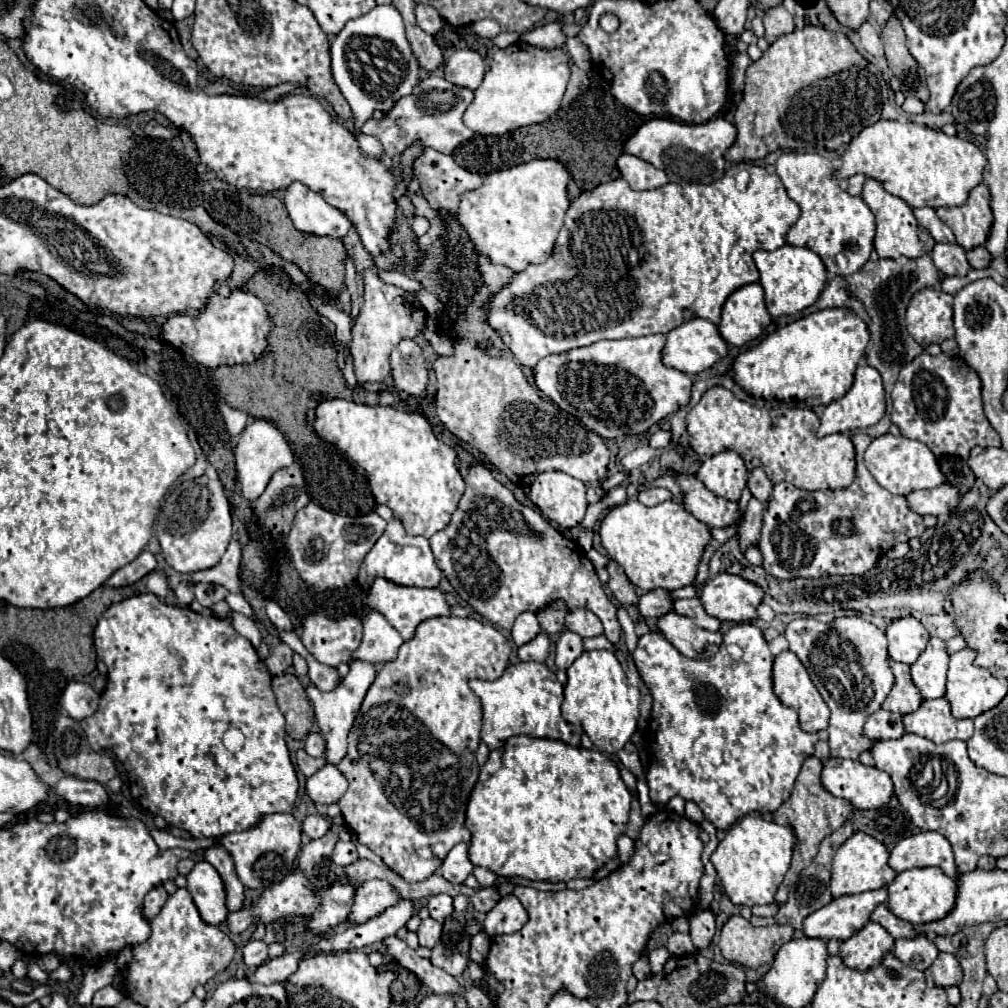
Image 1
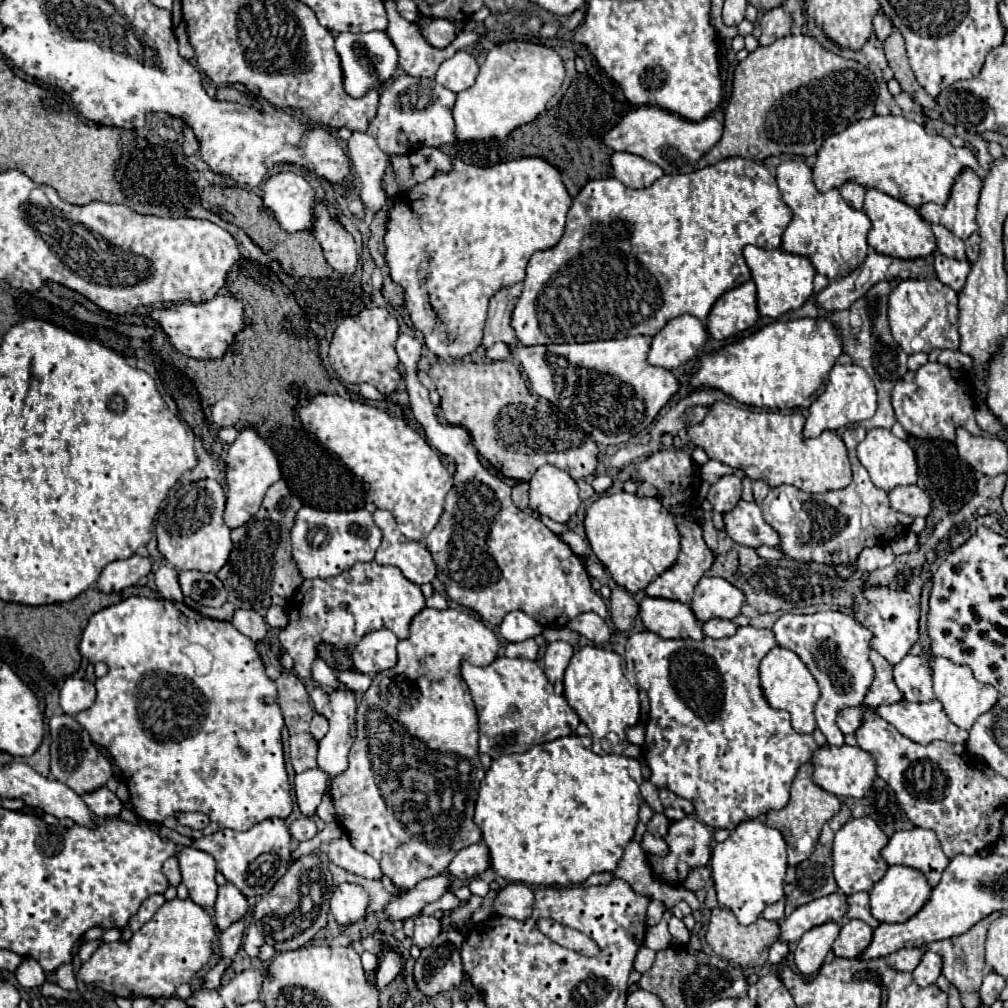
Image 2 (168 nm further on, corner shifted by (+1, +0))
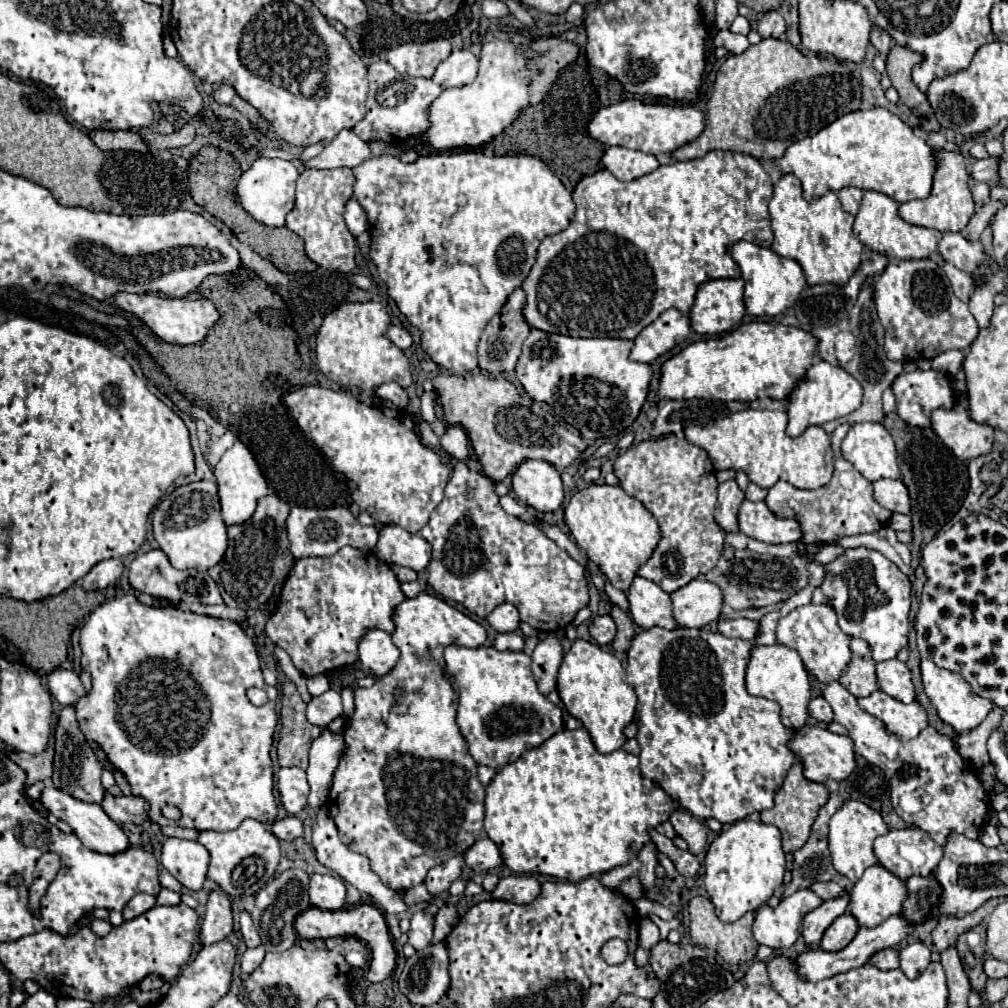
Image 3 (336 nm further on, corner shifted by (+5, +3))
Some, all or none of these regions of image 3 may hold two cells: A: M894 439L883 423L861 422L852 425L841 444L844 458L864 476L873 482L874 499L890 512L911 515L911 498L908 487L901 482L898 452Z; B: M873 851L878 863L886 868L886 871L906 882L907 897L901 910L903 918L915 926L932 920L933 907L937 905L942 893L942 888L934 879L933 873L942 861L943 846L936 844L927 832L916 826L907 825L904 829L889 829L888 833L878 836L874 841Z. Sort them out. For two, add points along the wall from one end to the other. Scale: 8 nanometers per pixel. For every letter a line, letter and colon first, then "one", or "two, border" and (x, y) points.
A: two, border (900, 479), (884, 477), (873, 482)
B: two, border (932, 875), (912, 875), (905, 880)

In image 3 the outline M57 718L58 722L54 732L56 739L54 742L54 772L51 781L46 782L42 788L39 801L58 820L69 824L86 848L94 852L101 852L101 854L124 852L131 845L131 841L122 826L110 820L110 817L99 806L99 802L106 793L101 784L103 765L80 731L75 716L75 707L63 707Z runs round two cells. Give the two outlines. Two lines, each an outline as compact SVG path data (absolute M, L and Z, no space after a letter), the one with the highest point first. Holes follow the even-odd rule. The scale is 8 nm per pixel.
M65 706L57 715L58 722L54 732L54 772L51 777L53 786L64 792L84 800L84 802L99 803L105 796L105 788L101 784L103 765L96 757L94 750L88 746L87 739L80 731L76 716L75 707Z
M46 782L42 788L42 795L39 799L49 813L54 814L58 820L63 820L74 830L74 834L80 838L82 844L94 852L101 854L118 854L124 852L131 845L131 841L125 834L121 825L107 816L106 812L100 808L99 803L84 802L74 796L53 786L53 783Z

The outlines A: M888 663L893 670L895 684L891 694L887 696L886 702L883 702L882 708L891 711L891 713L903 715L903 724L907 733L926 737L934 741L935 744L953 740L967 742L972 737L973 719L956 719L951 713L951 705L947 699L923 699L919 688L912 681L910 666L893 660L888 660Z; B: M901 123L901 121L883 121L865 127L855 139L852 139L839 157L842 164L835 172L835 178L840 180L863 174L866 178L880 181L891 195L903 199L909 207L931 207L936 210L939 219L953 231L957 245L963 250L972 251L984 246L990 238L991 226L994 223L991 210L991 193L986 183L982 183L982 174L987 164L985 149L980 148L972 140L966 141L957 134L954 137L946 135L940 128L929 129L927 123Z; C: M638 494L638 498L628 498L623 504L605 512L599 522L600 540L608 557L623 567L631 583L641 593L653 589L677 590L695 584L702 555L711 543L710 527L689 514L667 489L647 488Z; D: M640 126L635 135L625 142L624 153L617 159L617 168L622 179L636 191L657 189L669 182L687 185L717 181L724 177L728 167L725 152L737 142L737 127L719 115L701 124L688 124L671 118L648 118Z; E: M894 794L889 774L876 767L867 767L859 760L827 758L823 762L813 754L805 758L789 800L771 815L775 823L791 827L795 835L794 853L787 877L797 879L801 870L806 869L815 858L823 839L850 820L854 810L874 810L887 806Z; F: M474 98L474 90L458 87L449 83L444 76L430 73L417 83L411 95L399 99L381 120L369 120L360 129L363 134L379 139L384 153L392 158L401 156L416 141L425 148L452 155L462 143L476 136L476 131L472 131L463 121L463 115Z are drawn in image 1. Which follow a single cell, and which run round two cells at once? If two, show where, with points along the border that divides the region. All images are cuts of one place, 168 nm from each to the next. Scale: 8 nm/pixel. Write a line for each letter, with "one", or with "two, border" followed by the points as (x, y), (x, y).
A: two, border (925, 699), (916, 710), (903, 716)
B: two, border (981, 183), (968, 195), (968, 199), (960, 206), (939, 206), (935, 209)
C: two, border (637, 500), (647, 506), (653, 506), (663, 500), (673, 500)
D: two, border (624, 152), (634, 154), (650, 162), (656, 168), (659, 168), (669, 181)
E: two, border (824, 762), (820, 773), (821, 784), (833, 795), (844, 798), (854, 809)
F: one

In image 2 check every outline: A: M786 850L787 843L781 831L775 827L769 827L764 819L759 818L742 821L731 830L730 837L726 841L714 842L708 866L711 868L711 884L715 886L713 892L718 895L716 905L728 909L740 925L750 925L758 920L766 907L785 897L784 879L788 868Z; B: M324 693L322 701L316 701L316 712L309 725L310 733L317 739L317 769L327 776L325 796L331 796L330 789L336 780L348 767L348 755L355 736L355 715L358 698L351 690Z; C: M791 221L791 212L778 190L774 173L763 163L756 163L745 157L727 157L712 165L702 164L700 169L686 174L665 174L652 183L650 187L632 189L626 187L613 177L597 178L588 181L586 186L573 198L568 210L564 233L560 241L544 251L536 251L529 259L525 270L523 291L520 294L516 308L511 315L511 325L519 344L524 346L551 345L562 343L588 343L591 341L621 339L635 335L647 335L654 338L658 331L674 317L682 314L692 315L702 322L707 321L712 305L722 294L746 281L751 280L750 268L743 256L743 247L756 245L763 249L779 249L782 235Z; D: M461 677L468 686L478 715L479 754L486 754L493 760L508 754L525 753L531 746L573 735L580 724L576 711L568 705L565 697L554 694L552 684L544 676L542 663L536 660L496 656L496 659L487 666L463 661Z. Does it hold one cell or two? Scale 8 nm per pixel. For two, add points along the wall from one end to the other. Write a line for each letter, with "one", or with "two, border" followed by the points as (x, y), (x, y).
A: one
B: two, border (316, 712), (320, 712), (328, 721), (328, 728), (319, 741)
C: one
D: one

